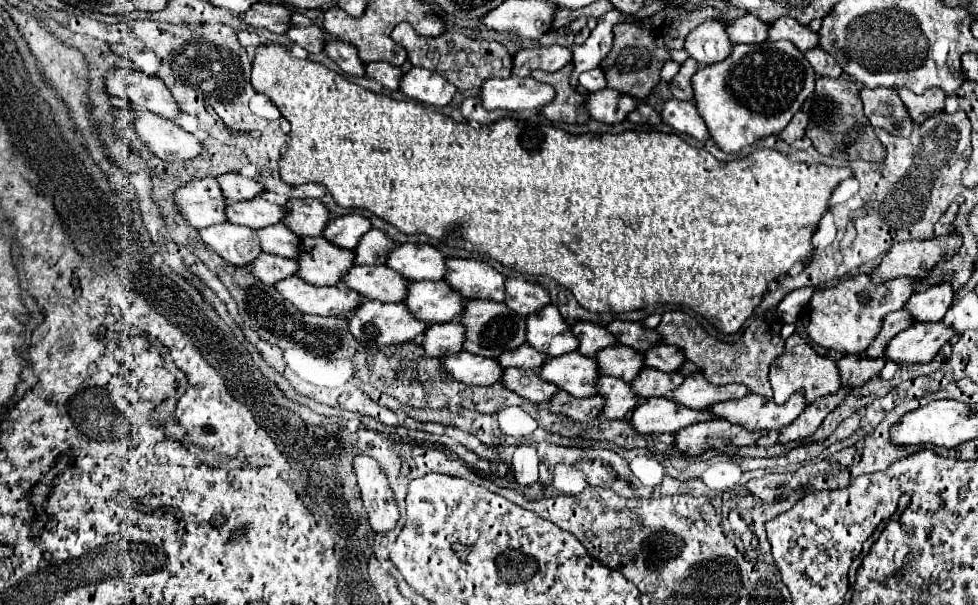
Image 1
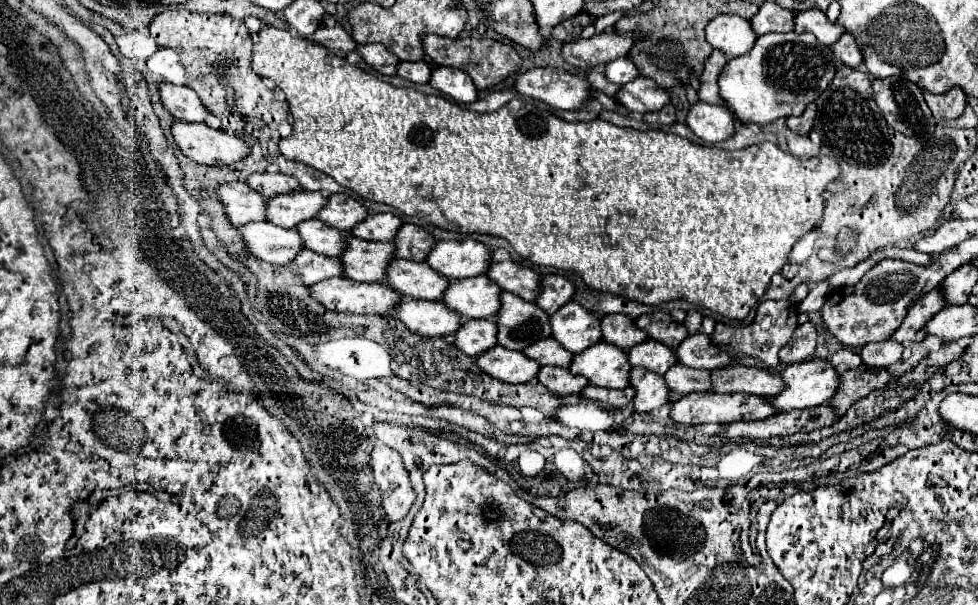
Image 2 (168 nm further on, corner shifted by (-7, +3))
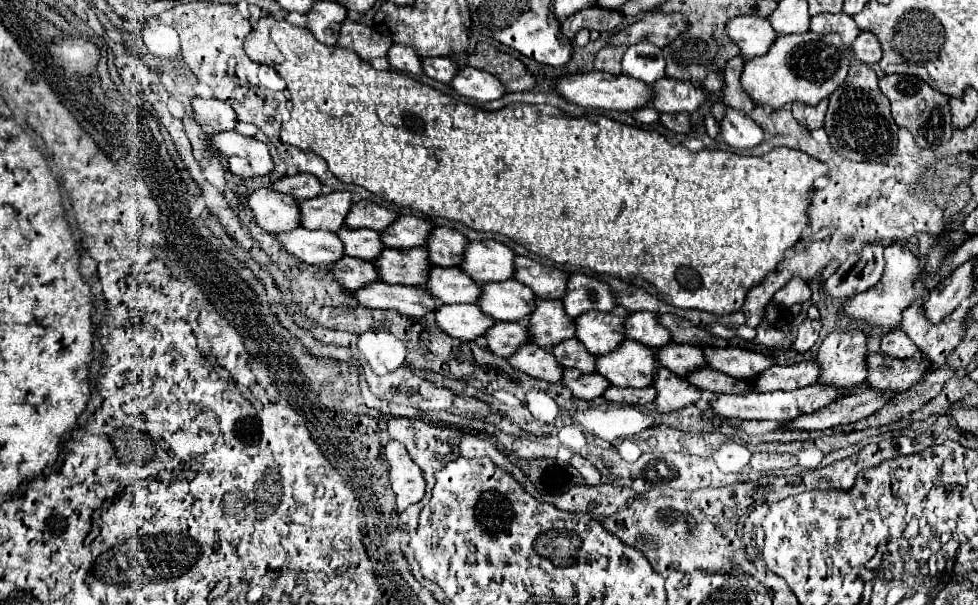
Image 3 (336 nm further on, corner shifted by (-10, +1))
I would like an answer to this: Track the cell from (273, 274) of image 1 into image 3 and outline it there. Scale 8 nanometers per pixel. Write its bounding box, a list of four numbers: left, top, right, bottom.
[331,256,379,292]

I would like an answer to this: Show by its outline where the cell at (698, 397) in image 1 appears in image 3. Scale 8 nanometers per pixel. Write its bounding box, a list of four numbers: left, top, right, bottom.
[755,360,821,392]

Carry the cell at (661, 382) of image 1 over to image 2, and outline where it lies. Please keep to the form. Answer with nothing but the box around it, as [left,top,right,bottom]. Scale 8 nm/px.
[664,364,710,394]

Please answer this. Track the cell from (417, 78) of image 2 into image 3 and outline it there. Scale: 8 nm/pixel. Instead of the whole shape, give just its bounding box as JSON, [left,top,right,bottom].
[423,58,457,82]

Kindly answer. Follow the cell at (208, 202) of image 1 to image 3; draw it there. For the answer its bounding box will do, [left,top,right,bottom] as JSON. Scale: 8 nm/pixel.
[249,188,299,234]

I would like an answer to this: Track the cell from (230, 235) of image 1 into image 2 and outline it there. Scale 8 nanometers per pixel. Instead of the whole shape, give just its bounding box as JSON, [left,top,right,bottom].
[238,220,302,264]

